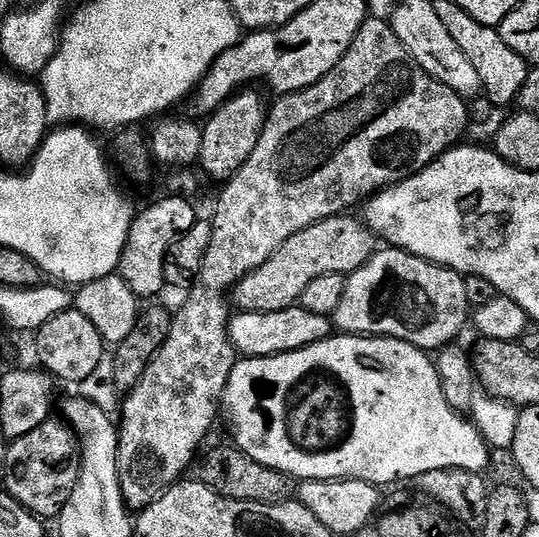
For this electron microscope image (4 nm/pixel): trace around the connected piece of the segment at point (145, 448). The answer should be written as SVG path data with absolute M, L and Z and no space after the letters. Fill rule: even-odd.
M370 16L363 23L363 27L359 27L359 35L355 35L351 47L347 47L347 55L343 55L343 59L339 59L339 63L335 63L335 67L331 67L331 71L327 71L327 75L323 75L323 79L319 79L319 83L315 83L306 89L300 89L297 93L286 93L278 96L274 105L272 102L265 118L265 126L259 135L259 143L255 143L255 151L251 151L251 159L247 159L247 163L243 163L241 170L230 181L224 182L222 189L225 190L222 191L221 198L217 201L217 214L211 217L213 227L211 247L207 247L207 255L203 255L203 267L199 267L199 275L188 290L188 293L190 293L189 298L185 301L185 306L178 313L176 311L170 323L170 334L167 335L166 342L153 356L146 373L139 379L138 385L129 391L124 398L126 401L125 406L121 409L121 421L119 417L119 432L117 435L117 484L121 490L121 498L125 500L126 506L130 510L140 511L151 504L153 501L149 498L151 489L159 487L159 483L167 483L170 486L176 485L182 480L183 474L181 472L192 463L197 448L204 443L205 436L212 431L213 424L217 421L217 413L219 417L219 410L223 405L229 376L239 360L237 350L229 341L231 305L227 300L227 294L248 273L263 267L263 263L267 263L267 259L271 259L271 255L275 255L275 251L279 247L283 247L283 243L287 243L287 239L291 239L291 235L299 235L299 231L303 231L303 227L311 227L317 221L322 221L324 217L335 217L344 214L346 211L352 210L349 209L352 205L358 204L357 206L360 206L373 194L382 191L382 189L390 188L401 181L406 181L411 175L423 171L433 160L443 156L448 149L452 149L454 145L458 144L464 138L461 136L464 135L465 128L469 129L471 125L468 113L389 113L393 107L397 107L407 97L425 97L427 101L437 101L439 103L439 87L443 86L443 83L439 83L434 77L427 75L427 71L420 69L415 63L415 59L411 59L407 47L403 47L403 43L399 43L399 39L393 28L390 27L388 20ZM343 101L345 101L345 105L341 105L341 113L323 113L323 111L327 111L327 109L331 109L331 107L335 107L335 105L339 105Z

